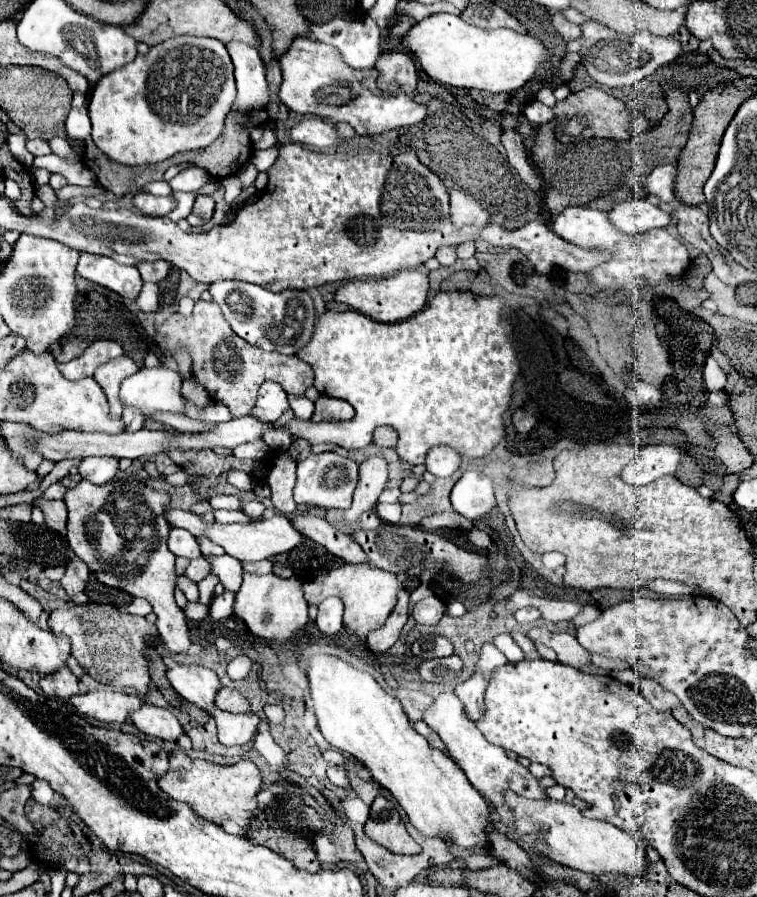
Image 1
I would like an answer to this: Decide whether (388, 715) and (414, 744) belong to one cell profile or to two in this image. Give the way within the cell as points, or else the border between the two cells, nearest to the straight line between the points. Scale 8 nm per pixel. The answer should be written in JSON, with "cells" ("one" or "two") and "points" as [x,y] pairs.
{"cells":"one","points":[[389,740]]}

